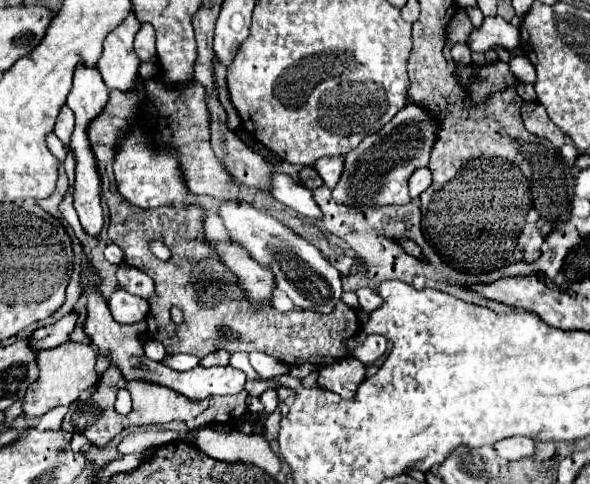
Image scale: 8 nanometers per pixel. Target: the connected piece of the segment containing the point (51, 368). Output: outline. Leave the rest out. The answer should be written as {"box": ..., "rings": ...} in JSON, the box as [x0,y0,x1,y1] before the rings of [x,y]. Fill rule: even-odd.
{"box":[24,341,100,417],"rings":[[[66,341],[58,347],[40,351],[38,369],[40,369],[40,377],[34,385],[30,385],[24,397],[26,417],[40,417],[58,405],[72,405],[76,399],[80,399],[80,395],[90,393],[92,387],[100,381],[100,375],[96,373],[96,351],[92,345],[86,343]]]}

